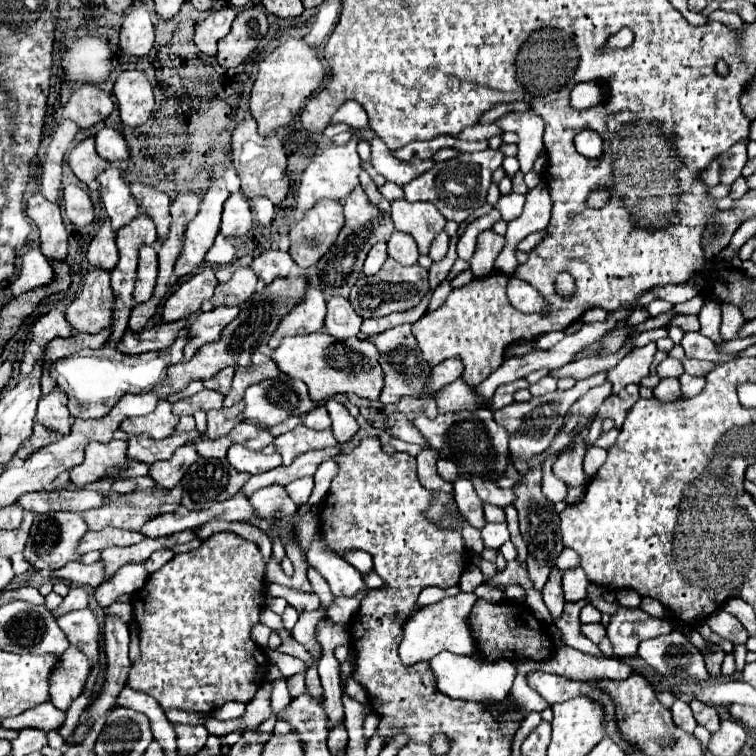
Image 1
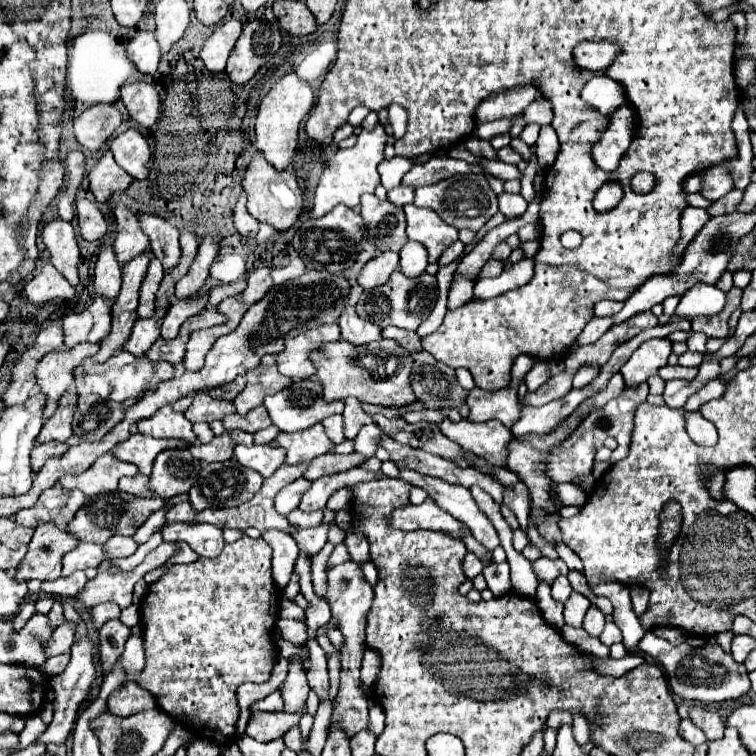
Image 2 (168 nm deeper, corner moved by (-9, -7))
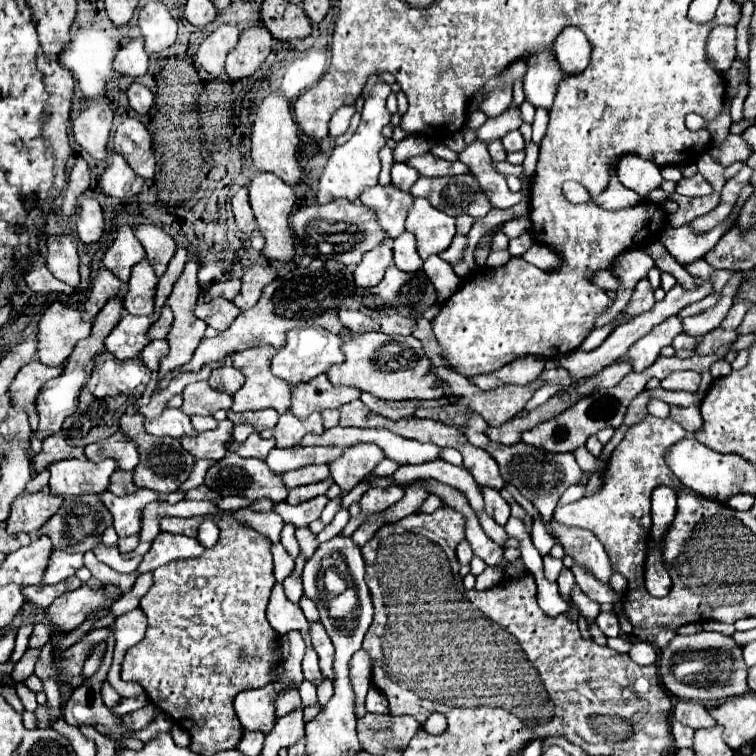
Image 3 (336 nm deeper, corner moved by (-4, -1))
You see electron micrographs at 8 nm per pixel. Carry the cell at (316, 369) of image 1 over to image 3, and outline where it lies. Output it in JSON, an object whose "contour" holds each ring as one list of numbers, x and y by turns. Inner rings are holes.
{"contour":[[362,333,346,343,342,343,342,353,346,357,344,363,332,365,326,375,332,385,348,385,360,391,372,393,384,401,402,401,402,399,440,399,444,391,436,385,436,377,428,373,428,357,422,351,420,341,412,335,386,335,386,333]]}

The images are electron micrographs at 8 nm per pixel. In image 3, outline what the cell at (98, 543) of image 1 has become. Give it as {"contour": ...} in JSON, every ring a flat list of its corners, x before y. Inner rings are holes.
{"contour":[[56,549,50,557,50,565,44,573,42,583,44,585,54,585,58,581,68,579,70,575,76,573,84,565,84,553,68,553,64,549]]}

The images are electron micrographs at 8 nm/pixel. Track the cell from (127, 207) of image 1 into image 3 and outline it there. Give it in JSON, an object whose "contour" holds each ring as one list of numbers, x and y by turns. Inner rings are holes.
{"contour":[[128,223,120,225,114,243,106,249,106,255,102,259,104,267,110,269,120,281,126,283,132,267,136,263,140,263,142,259,146,259,146,253,144,253,144,247,140,245,140,241,134,237,132,225,128,225]]}

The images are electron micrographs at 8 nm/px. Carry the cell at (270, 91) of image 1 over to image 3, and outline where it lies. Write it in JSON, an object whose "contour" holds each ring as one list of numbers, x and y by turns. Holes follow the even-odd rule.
{"contour":[[270,93,256,111,256,121,252,125,252,161,258,169,270,171,288,185,300,183,300,165,296,161,298,145,298,125,292,117,292,103,280,93]]}

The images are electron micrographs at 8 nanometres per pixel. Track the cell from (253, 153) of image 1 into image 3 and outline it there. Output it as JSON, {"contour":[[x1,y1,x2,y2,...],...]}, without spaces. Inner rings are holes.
{"contour":[[258,171,248,185,248,193,250,193,252,211,256,215,256,223,262,231,262,235,266,237,262,255,266,255,268,259,290,261,294,257,294,243,292,243,292,229,288,225,288,217,296,203,296,189,292,185,286,185,280,177,272,175,268,171]]}

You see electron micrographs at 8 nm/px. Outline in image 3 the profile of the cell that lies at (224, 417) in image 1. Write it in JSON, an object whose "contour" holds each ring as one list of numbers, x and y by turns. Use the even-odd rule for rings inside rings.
{"contour":[[262,409,262,411,244,411,244,413,236,413,236,411,228,411,228,419,238,425,238,423,252,423,256,427,256,431,268,429,272,425,276,425,278,421,278,411,276,409]]}

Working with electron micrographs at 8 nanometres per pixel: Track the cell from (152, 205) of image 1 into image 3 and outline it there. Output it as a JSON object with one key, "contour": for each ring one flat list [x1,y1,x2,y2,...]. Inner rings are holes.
{"contour":[[152,223,138,225,136,237,142,243,142,247,146,249,146,259,152,263,156,275,162,277,172,255,174,255,174,251,176,251,174,239,162,227,152,225]]}

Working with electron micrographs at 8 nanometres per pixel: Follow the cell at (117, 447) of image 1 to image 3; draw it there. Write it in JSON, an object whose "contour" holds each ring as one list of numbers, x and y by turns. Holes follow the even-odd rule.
{"contour":[[78,457,78,459,66,459,66,461,56,461,48,467,50,471,50,491,54,495,82,495,82,493,102,493,110,485,112,473,118,469,118,463,114,459,104,459,104,461,90,461,88,457]]}

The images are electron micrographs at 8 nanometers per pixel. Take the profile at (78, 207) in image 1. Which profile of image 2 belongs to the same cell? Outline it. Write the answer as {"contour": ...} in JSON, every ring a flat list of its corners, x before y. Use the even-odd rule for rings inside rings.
{"contour":[[85,197,77,199,77,217,79,217,79,233,85,241,97,241,107,233,107,223,93,201]]}

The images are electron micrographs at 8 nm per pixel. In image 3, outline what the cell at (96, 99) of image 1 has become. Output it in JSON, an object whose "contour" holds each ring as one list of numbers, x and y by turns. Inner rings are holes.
{"contour":[[94,101,90,107,82,109,80,115,72,121,72,133,76,143,94,159,106,159,112,117,114,113,108,103]]}

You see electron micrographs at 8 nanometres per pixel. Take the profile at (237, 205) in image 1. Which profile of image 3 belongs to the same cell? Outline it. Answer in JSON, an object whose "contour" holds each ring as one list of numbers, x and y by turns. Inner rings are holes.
{"contour":[[240,189,234,199,232,199,232,211,234,211,234,217,236,217,236,223,238,223,238,229,242,233,252,233,256,229,256,219,254,219,254,213,250,209,250,203,248,203,248,191,246,189]]}

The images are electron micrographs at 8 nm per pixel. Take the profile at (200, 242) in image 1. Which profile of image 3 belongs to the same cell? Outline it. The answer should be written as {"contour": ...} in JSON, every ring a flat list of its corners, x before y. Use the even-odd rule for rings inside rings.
{"contour":[[192,255,190,261,188,261,186,267,184,267,180,279,174,283,174,289,172,289,170,297,168,297,168,305,170,305,172,313,174,313,174,323,172,323,170,333,168,333,170,353,160,361,160,377,164,377,168,371,172,371,172,369,176,369,176,367,182,367,182,365,190,363,190,359,192,359,192,355,194,355,194,351,196,351,200,339,204,337,204,333,206,333,206,329,208,329,208,325,206,325,202,319,194,317,193,312,194,306,201,293,197,279,198,267,200,267,198,255]]}

